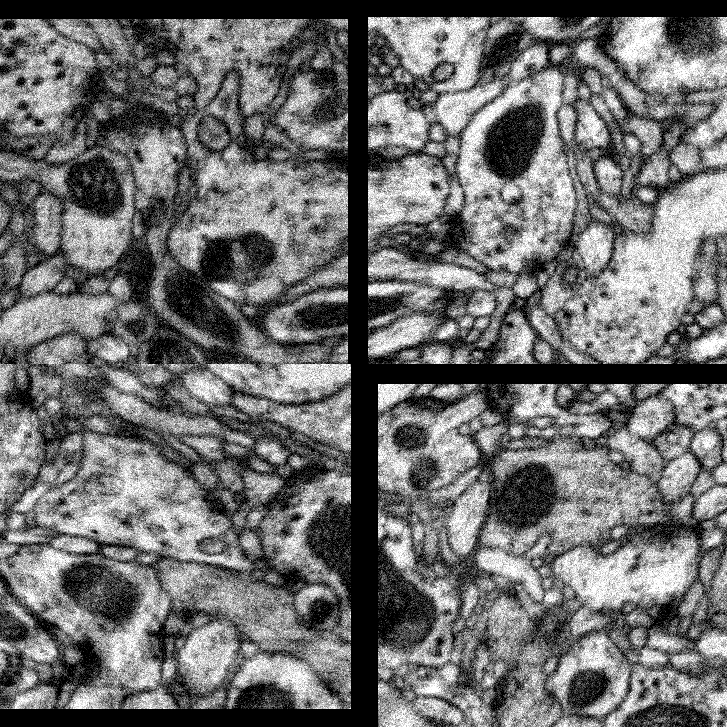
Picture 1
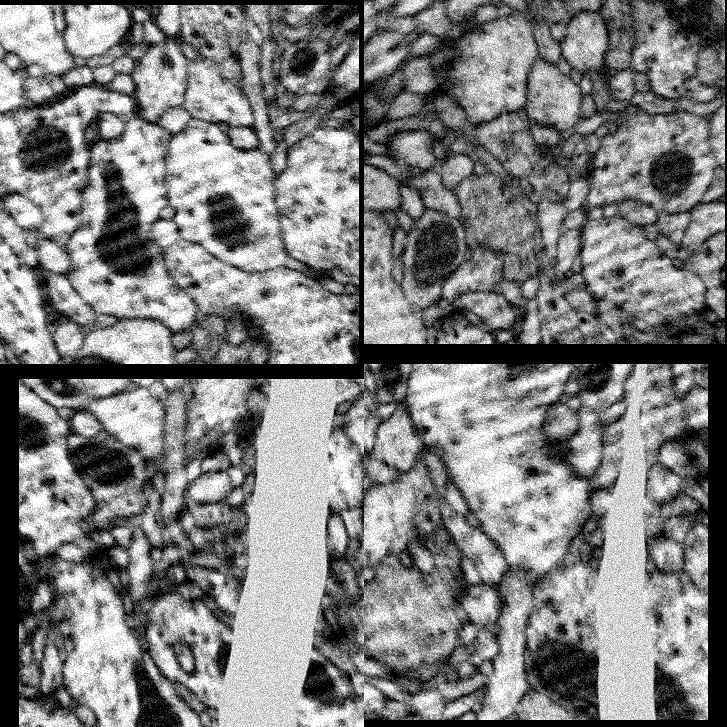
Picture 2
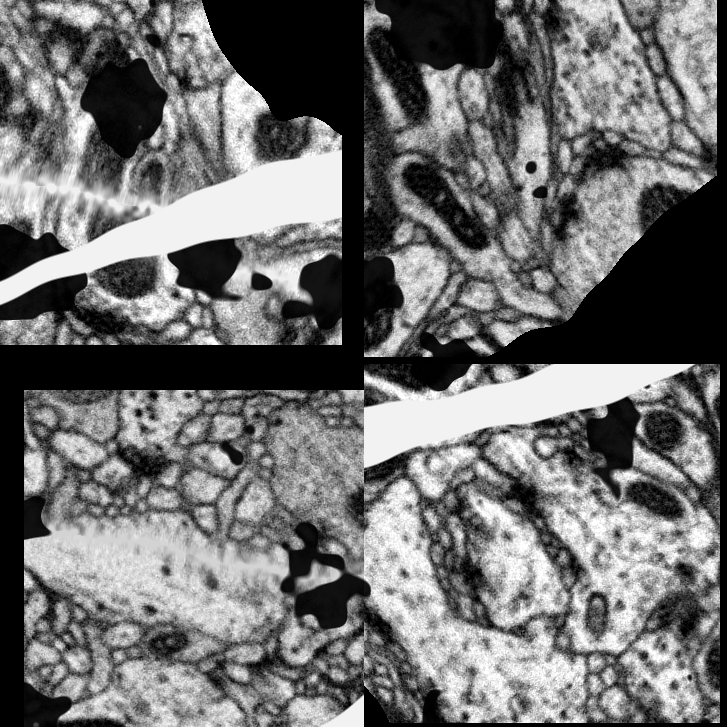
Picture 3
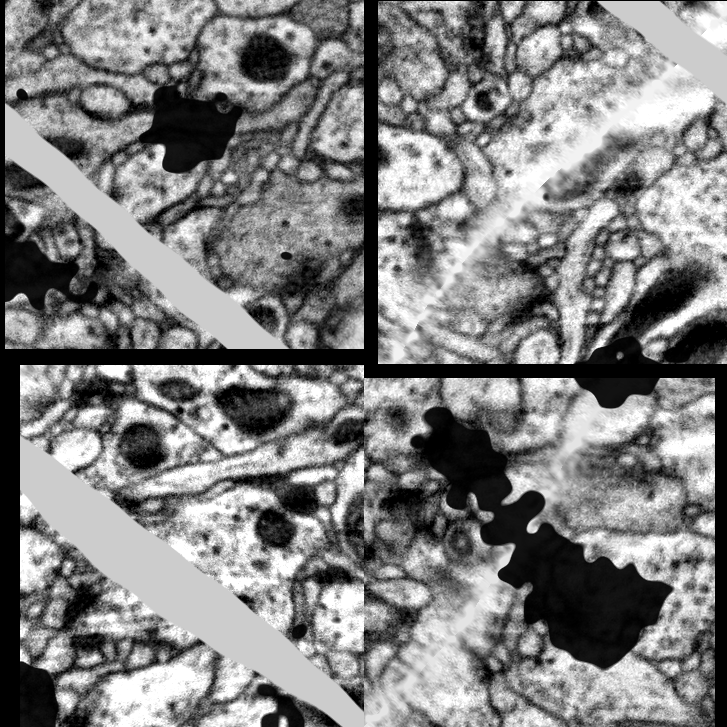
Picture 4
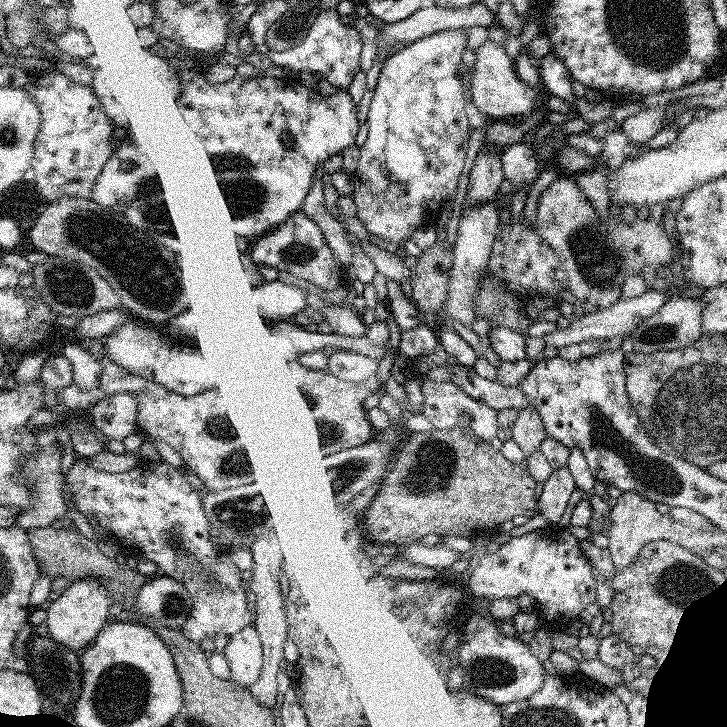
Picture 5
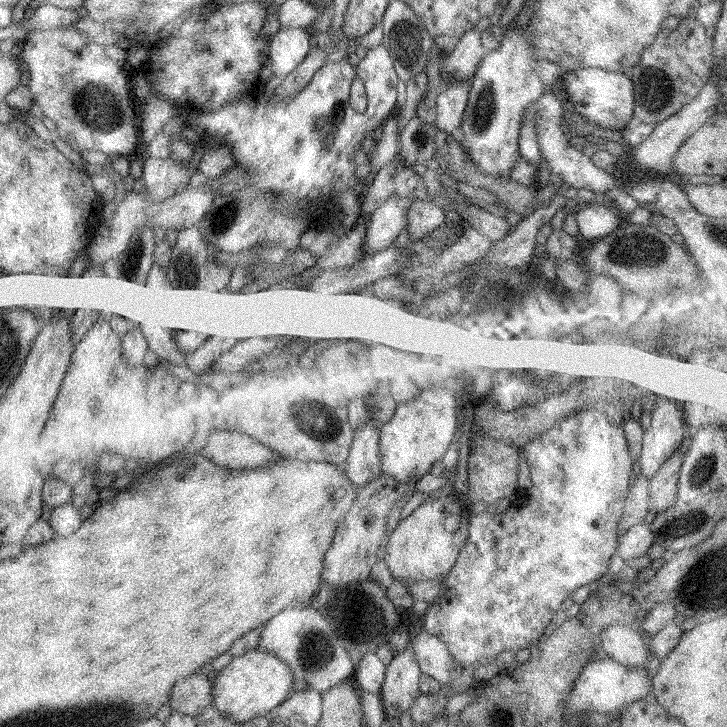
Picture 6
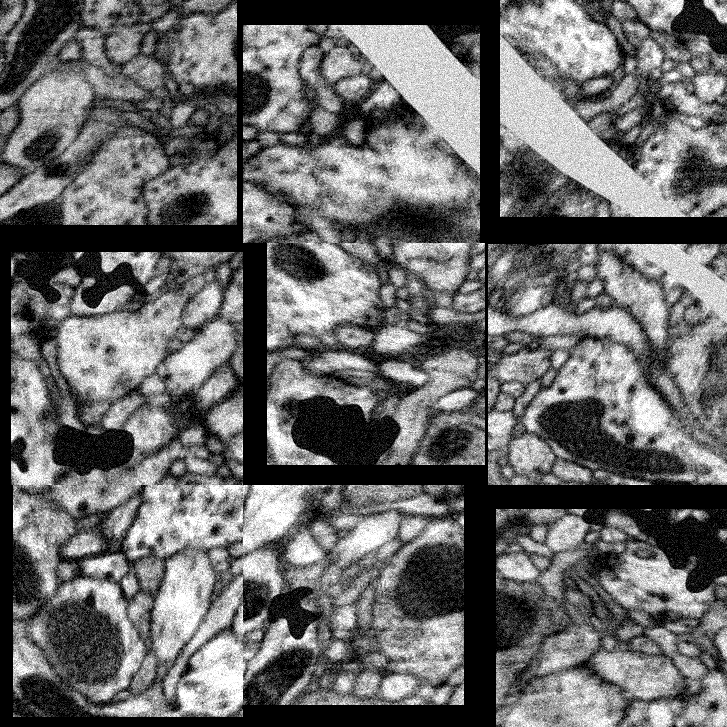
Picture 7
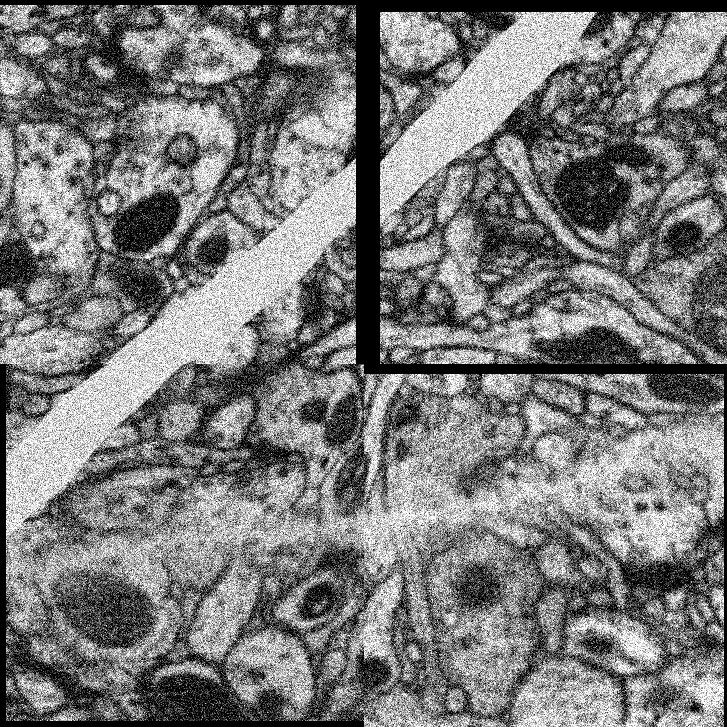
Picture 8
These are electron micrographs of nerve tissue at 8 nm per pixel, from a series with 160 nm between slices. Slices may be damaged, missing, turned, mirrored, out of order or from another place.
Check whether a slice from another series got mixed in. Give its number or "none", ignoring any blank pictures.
6

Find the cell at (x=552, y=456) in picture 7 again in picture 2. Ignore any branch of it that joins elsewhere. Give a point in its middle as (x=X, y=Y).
(x=368, y=187)

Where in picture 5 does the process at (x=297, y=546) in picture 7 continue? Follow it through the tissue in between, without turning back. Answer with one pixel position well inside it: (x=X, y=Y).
(x=272, y=626)

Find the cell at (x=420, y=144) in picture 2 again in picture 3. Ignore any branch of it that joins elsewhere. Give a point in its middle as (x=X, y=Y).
(x=225, y=426)

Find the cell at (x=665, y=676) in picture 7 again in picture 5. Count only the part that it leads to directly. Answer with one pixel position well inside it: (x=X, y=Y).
(x=505, y=671)

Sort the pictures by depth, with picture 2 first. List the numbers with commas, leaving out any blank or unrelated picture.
2, 4, 3, 1, 5, 8, 7

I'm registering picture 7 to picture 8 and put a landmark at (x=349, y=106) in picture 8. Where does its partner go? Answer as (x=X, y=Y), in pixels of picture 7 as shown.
(x=460, y=222)

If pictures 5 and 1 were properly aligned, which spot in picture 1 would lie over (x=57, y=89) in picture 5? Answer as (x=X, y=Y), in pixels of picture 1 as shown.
(x=156, y=142)

